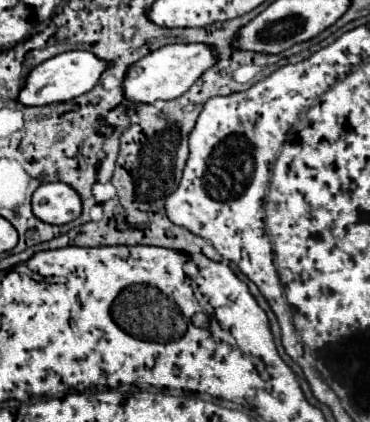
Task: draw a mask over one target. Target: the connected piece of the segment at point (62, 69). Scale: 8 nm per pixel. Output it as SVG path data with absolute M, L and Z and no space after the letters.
M66 51L60 53L46 63L38 65L30 77L26 79L26 87L20 91L20 103L34 107L34 105L48 105L48 103L60 103L60 101L70 101L74 97L80 97L88 93L90 89L96 87L100 81L100 75L110 67L108 61L98 59L90 51Z

